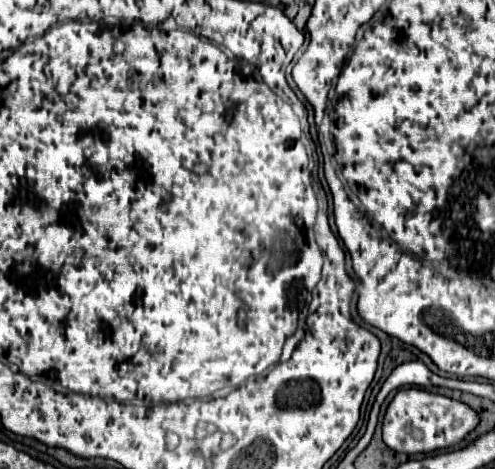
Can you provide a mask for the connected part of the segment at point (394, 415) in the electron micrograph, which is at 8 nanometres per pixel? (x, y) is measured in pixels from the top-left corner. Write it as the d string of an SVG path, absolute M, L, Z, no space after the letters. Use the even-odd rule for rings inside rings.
M402 389L388 405L384 417L384 443L400 453L430 453L460 443L478 425L478 415L464 403L428 393L422 389Z

